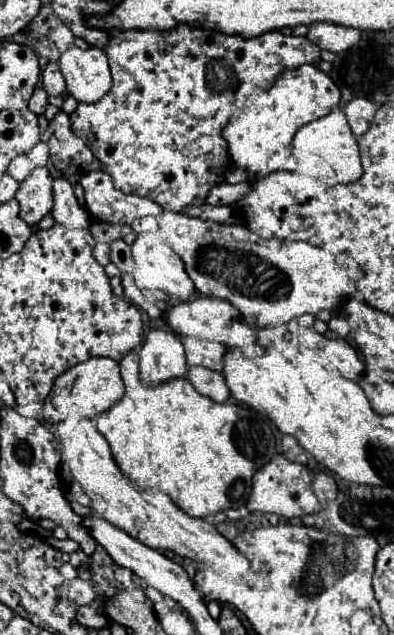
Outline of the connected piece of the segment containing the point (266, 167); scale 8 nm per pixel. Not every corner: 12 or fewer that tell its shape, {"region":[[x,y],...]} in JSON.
{"region":[[316,65],[284,71],[222,137],[256,177],[296,171],[296,131],[340,101]]}

